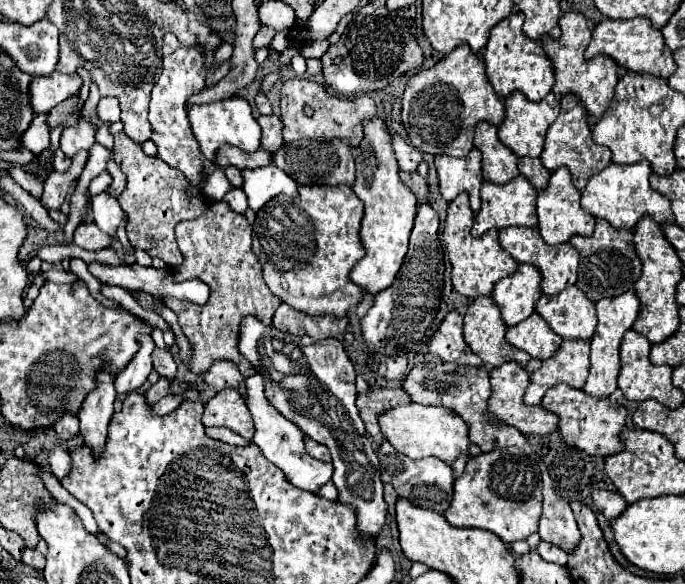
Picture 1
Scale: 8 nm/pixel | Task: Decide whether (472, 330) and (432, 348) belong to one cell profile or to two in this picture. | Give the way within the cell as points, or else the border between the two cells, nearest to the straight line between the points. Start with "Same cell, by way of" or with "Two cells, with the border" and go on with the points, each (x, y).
Two cells, with the border (463, 312), (463, 338), (467, 346), (482, 360), (482, 365)

